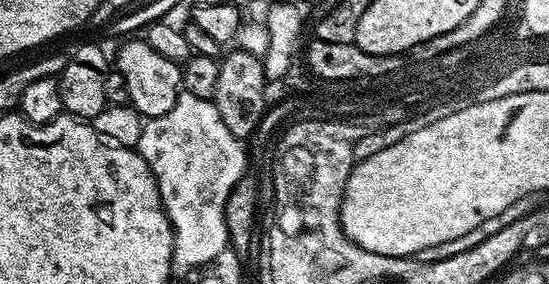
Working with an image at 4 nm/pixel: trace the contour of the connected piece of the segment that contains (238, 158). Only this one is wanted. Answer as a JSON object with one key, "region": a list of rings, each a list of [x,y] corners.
{"region":[[[180,90],[169,113],[161,113],[161,117],[144,122],[137,150],[153,173],[167,220],[171,222],[171,257],[176,268],[199,267],[202,263],[211,263],[223,250],[228,250],[226,202],[239,179],[248,170],[247,151],[243,147],[246,147],[244,140],[229,133],[214,102],[193,97],[193,93],[188,91]]]}

